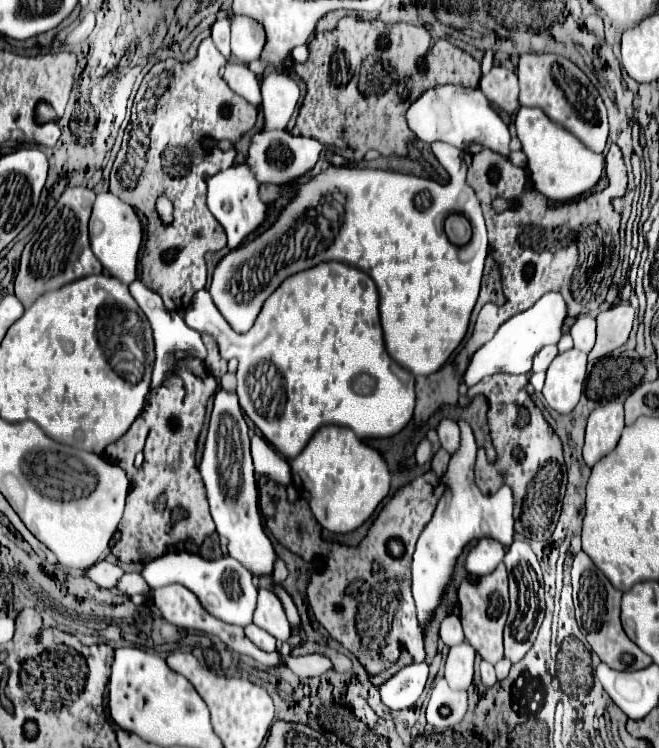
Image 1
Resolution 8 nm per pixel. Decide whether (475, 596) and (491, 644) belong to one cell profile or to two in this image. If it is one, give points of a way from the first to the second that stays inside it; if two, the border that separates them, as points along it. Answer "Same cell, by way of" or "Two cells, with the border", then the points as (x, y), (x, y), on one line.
Same cell, by way of (482, 620)

